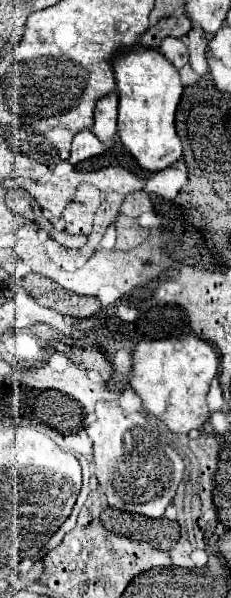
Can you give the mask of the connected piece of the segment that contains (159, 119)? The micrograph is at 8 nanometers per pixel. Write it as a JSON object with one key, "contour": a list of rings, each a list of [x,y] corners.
{"contour":[[[143,46],[121,52],[113,62],[113,72],[119,88],[119,136],[125,148],[149,172],[177,164],[183,156],[183,144],[175,132],[175,112],[183,94],[179,72],[163,54]]]}

